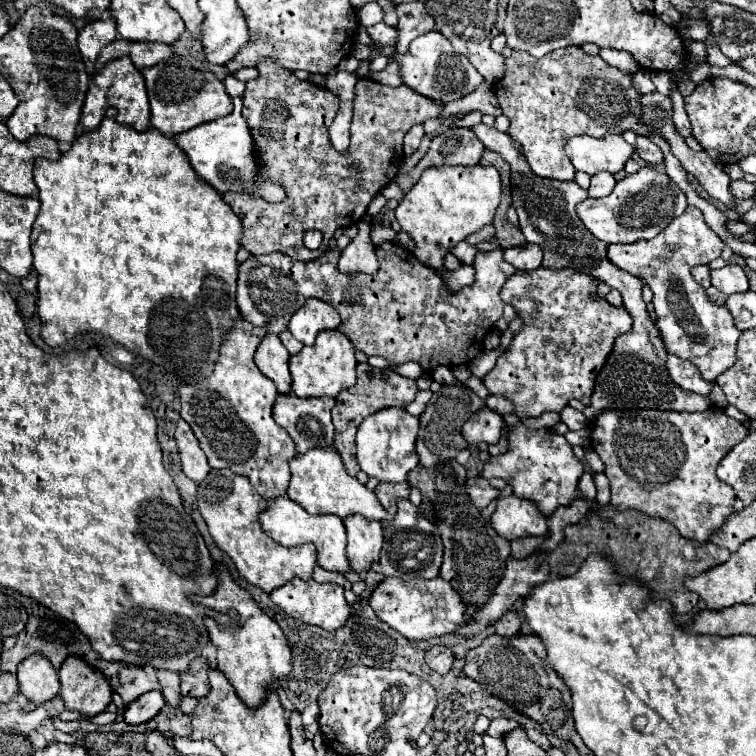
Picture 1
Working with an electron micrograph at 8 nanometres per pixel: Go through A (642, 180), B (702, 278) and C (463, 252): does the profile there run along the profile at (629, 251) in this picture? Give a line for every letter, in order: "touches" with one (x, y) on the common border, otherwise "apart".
A: touches (654, 235)
B: touches (693, 276)
C: apart

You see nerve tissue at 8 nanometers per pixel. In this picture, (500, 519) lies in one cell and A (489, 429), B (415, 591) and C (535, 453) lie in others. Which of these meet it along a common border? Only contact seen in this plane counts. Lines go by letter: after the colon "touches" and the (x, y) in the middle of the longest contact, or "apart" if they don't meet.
A: apart
B: apart
C: touches (533, 503)

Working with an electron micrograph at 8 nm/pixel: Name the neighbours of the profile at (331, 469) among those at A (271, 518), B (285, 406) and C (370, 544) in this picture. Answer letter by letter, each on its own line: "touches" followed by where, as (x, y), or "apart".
A: touches (311, 513)
B: touches (315, 447)
C: touches (364, 516)

